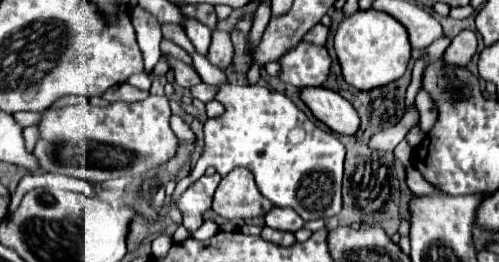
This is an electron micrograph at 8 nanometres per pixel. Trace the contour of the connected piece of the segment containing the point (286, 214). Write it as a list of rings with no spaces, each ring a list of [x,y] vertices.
[[[277,206],[273,210],[269,210],[269,214],[265,216],[265,222],[269,228],[283,230],[283,232],[297,232],[299,228],[305,226],[305,220],[295,210],[277,208]]]

